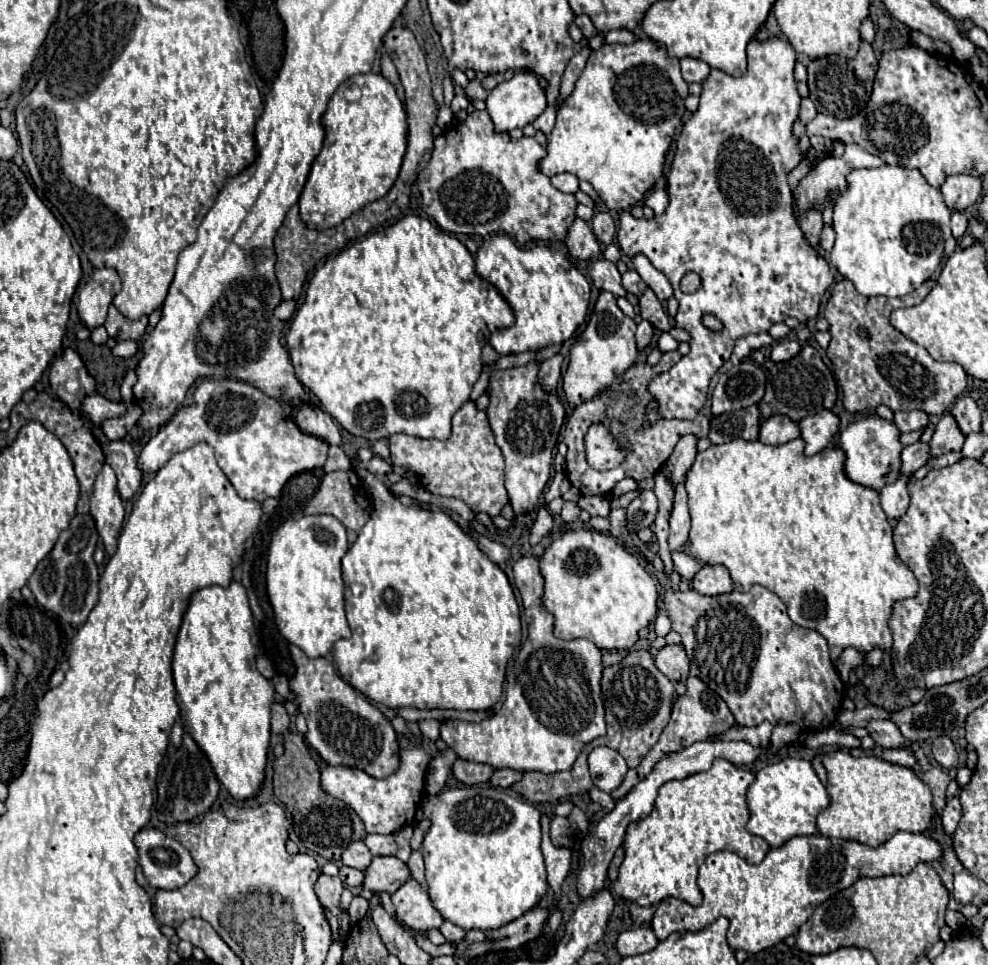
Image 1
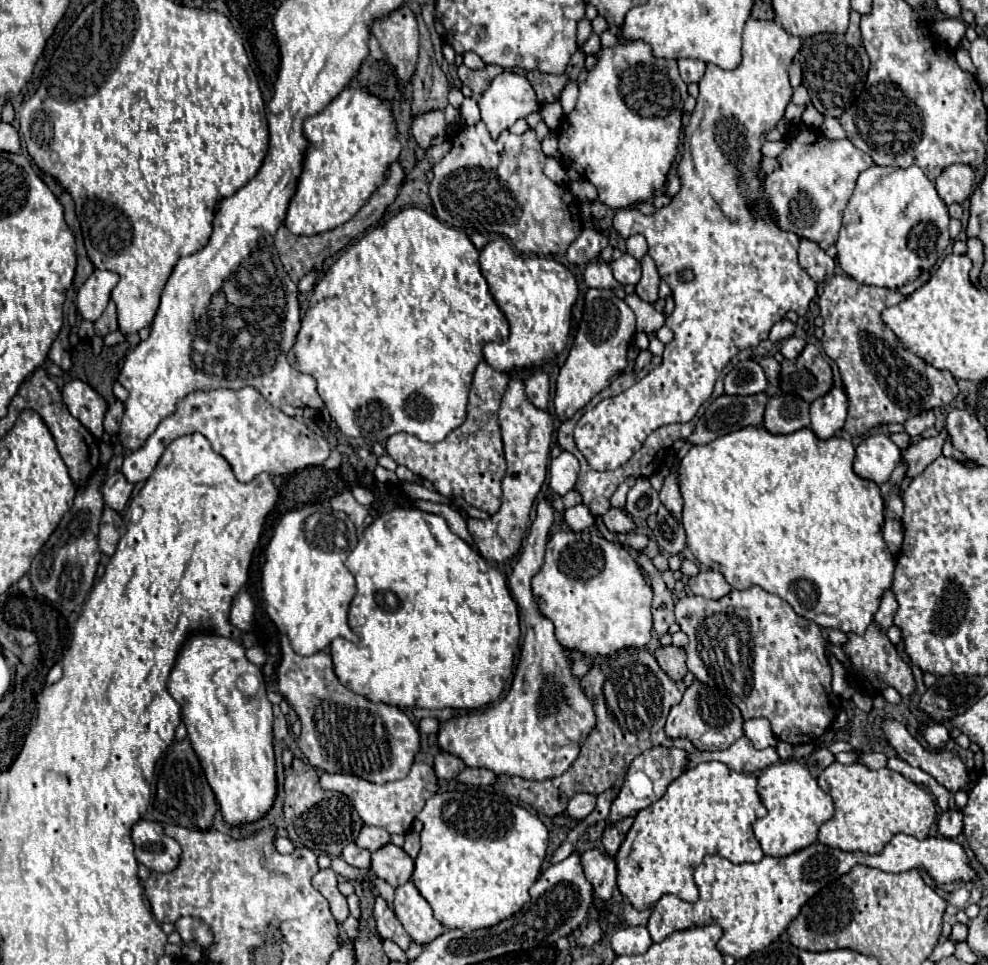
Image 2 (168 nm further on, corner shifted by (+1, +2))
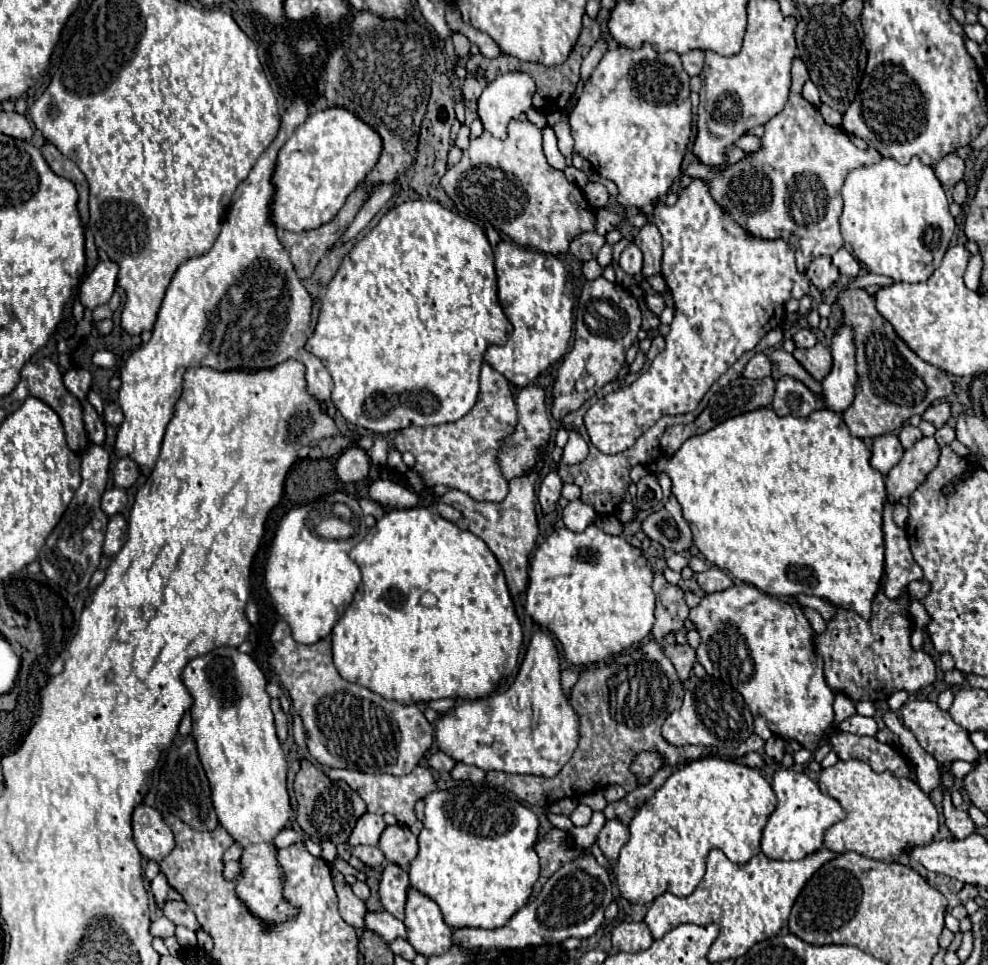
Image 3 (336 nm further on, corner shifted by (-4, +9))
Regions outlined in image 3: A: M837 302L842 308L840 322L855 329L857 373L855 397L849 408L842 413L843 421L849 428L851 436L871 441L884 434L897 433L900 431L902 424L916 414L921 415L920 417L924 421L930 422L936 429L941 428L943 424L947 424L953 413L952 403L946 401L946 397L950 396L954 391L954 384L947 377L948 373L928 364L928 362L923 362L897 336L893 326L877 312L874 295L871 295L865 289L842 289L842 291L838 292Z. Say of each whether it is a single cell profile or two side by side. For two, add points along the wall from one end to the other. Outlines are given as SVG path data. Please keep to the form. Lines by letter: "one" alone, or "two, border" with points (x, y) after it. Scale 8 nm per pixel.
A: two, border (945, 399), (935, 401), (921, 415)

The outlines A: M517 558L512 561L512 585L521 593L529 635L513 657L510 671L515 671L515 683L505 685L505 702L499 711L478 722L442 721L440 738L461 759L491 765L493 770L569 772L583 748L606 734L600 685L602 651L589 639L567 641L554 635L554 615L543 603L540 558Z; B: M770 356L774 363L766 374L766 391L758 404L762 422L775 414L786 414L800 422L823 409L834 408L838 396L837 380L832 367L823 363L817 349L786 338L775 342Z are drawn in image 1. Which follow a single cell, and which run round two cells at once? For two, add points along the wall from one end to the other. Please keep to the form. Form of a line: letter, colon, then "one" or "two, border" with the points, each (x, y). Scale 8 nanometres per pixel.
A: one
B: two, border (802, 344), (799, 352), (788, 360), (774, 362)

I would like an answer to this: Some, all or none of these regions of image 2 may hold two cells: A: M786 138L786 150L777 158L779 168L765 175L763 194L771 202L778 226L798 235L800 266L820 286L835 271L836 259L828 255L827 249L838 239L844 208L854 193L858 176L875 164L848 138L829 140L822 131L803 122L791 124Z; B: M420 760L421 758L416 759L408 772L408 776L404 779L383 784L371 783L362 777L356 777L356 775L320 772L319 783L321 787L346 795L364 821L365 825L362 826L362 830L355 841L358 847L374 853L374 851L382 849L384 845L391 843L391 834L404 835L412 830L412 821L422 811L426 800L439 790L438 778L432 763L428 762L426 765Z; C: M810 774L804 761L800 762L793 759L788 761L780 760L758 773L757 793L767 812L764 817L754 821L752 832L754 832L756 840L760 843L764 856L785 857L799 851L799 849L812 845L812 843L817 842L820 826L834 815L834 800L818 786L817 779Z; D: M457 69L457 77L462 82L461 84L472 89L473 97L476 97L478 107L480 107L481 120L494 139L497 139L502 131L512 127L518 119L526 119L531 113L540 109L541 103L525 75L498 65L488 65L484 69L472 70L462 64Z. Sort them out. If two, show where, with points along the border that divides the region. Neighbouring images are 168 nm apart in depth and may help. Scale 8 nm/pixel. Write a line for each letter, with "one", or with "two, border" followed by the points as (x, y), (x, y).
A: two, border (799, 238), (807, 237), (826, 250)
B: two, border (365, 825), (381, 826), (390, 834)
C: one
D: two, border (504, 71), (489, 84), (476, 97)

